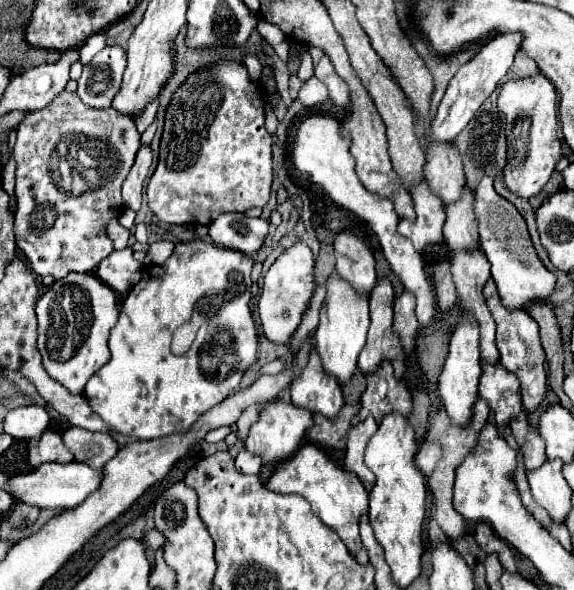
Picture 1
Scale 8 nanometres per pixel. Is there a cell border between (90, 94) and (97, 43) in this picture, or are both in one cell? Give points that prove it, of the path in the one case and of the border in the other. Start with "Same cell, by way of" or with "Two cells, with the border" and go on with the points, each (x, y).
Two cells, with the border (83, 66), (86, 66), (90, 61), (92, 61), (92, 59), (100, 51), (102, 51), (104, 47), (107, 47), (109, 44)

